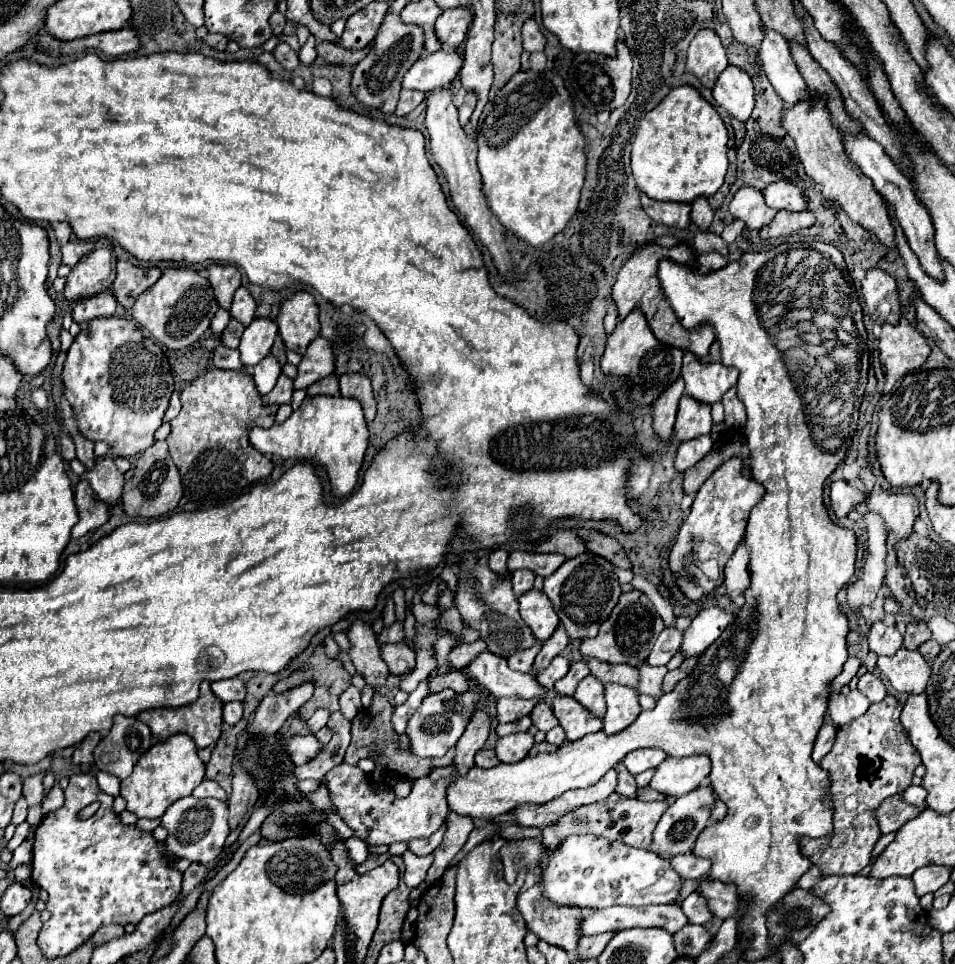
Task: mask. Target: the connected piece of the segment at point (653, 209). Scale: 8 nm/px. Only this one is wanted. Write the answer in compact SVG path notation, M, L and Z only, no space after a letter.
M642 194L642 208L652 220L662 222L666 226L688 228L688 224L690 224L690 210L692 210L690 204L658 202L658 200L650 200L646 194Z

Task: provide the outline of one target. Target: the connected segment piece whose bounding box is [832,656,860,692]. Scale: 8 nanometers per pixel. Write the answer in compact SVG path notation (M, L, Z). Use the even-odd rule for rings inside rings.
M850 656L850 658L846 660L846 664L844 664L844 670L836 676L836 682L832 682L832 692L840 692L840 688L842 688L844 684L848 684L848 682L856 676L858 668L860 668L860 660L858 660L856 656Z

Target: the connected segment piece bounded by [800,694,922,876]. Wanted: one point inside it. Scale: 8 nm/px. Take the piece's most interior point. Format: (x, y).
(872, 759)

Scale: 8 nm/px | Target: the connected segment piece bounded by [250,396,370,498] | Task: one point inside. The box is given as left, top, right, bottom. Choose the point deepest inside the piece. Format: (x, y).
(331, 430)

